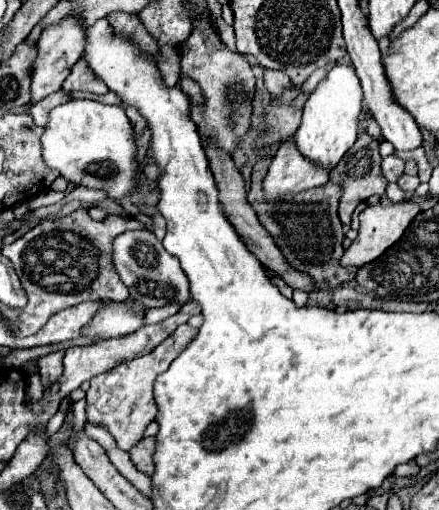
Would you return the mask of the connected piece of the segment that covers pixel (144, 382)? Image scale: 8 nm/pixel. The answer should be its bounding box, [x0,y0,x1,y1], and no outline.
[87,324,197,450]

